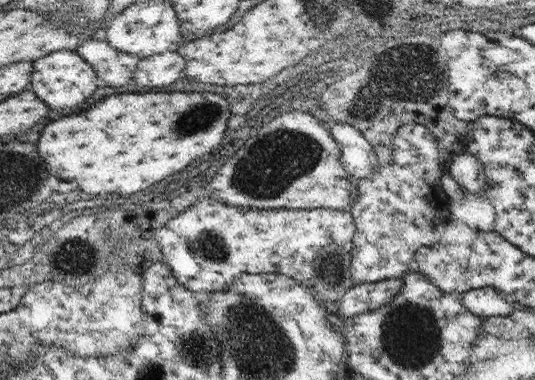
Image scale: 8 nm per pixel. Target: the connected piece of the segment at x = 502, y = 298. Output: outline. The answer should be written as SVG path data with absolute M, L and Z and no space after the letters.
M495 288L469 290L460 295L462 304L475 316L515 316L519 311L508 294Z

